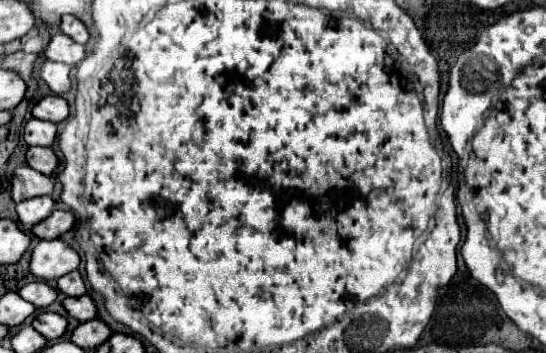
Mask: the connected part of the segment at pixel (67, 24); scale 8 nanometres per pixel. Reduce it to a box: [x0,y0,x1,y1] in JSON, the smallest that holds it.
[60,16,90,44]

